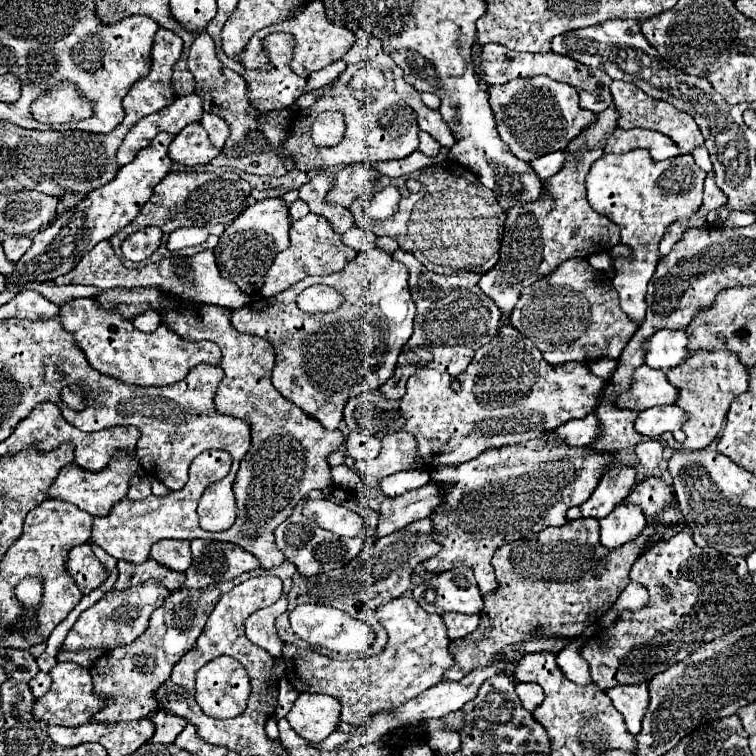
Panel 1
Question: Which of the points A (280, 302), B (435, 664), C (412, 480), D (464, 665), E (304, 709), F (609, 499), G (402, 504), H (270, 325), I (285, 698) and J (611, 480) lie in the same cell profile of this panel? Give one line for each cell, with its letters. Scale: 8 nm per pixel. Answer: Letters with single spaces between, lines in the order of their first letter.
A H
B
C
D
E
F J
G
I

